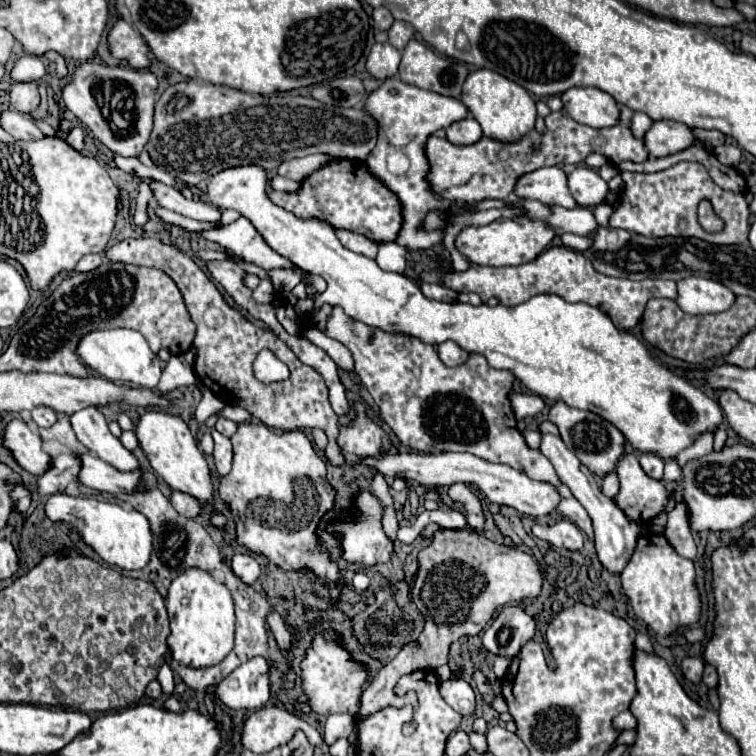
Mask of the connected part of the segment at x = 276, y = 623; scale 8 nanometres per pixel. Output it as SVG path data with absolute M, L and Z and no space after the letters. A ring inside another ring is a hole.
M271 612L271 614L267 616L267 624L269 624L271 632L275 634L279 648L287 650L287 648L289 648L289 640L291 640L291 634L289 634L287 626L283 624L283 620L281 620L281 614L279 614L279 612Z

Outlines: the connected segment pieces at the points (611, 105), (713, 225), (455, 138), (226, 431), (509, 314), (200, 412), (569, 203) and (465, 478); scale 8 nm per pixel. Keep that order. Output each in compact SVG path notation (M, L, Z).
M571 88L561 96L561 100L575 122L591 128L615 126L621 120L615 98L599 88Z
M701 202L701 206L699 206L699 222L707 232L715 232L715 230L723 228L723 222L719 218L715 218L713 208L711 208L709 202Z
M465 118L447 128L447 140L453 144L473 144L483 136L481 126L475 118Z
M219 418L217 420L217 424L215 424L215 428L223 434L223 436L227 436L227 438L231 438L233 434L235 434L235 430L237 430L237 424L233 422L233 420L227 420L227 418Z
M239 166L239 168L227 168L219 174L215 174L209 180L209 200L217 208L233 208L251 224L257 228L257 232L265 238L265 242L281 256L289 258L297 268L319 274L327 282L327 290L317 294L315 304L331 304L341 306L343 312L359 320L371 328L389 332L389 334L407 334L415 336L425 344L441 344L447 340L453 340L463 350L471 354L481 354L487 358L489 366L503 368L513 372L515 378L519 378L531 392L555 402L561 400L573 408L589 410L617 426L623 436L641 452L653 452L661 456L663 460L675 458L681 450L693 444L693 440L703 434L705 430L715 432L715 428L721 424L723 414L715 400L707 398L699 388L695 388L691 382L681 378L675 370L667 368L659 358L651 354L651 350L635 338L631 332L623 332L615 328L611 318L603 314L599 308L589 306L585 302L571 304L555 294L537 294L531 300L517 304L517 306L471 306L463 302L437 302L427 298L421 288L409 280L403 274L397 272L383 272L373 258L367 258L363 254L355 254L347 250L335 236L335 230L319 220L299 220L291 212L275 206L265 192L267 186L267 174L259 166Z
M203 390L203 398L201 398L201 402L199 402L199 406L197 406L197 410L195 410L195 420L199 422L199 424L203 424L209 416L213 416L215 412L219 412L223 408L223 402L221 402L221 398L217 398L211 390Z
M559 166L541 168L521 176L517 180L515 194L519 194L521 198L545 202L545 206L563 206L563 208L579 206L575 198L569 194L567 174Z
M397 452L397 454L385 454L385 456L367 456L367 458L359 458L357 460L359 466L365 466L373 472L379 472L383 476L389 478L403 478L403 480L417 480L423 486L451 486L457 482L465 482L465 484L473 484L475 488L479 488L489 502L495 504L505 504L511 506L515 510L519 510L525 516L545 516L551 514L555 510L555 506L559 504L561 496L557 494L557 490L551 484L545 482L537 482L527 478L523 472L505 466L505 464L491 464L487 460L481 460L473 454L465 454L465 452L445 452L445 454L421 454L421 452Z

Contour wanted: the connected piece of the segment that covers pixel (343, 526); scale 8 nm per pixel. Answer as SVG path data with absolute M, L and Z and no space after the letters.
M359 492L357 496L357 510L359 516L353 522L335 522L329 526L331 532L339 532L343 536L343 558L353 564L365 564L373 566L379 562L389 562L391 552L393 552L393 542L385 536L381 528L381 502L371 496L369 492Z

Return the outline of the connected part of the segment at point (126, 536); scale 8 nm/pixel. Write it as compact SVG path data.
M53 494L45 504L47 516L55 524L65 524L75 530L81 540L91 546L97 556L109 566L117 566L121 570L139 570L145 568L151 554L151 530L149 522L141 512L125 510L111 502L101 502L95 498L73 498L67 494Z

